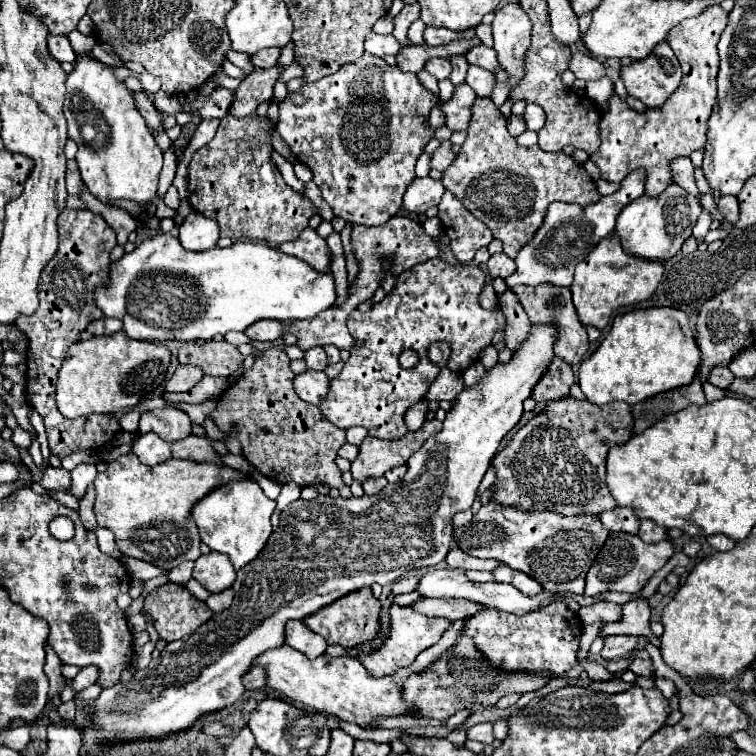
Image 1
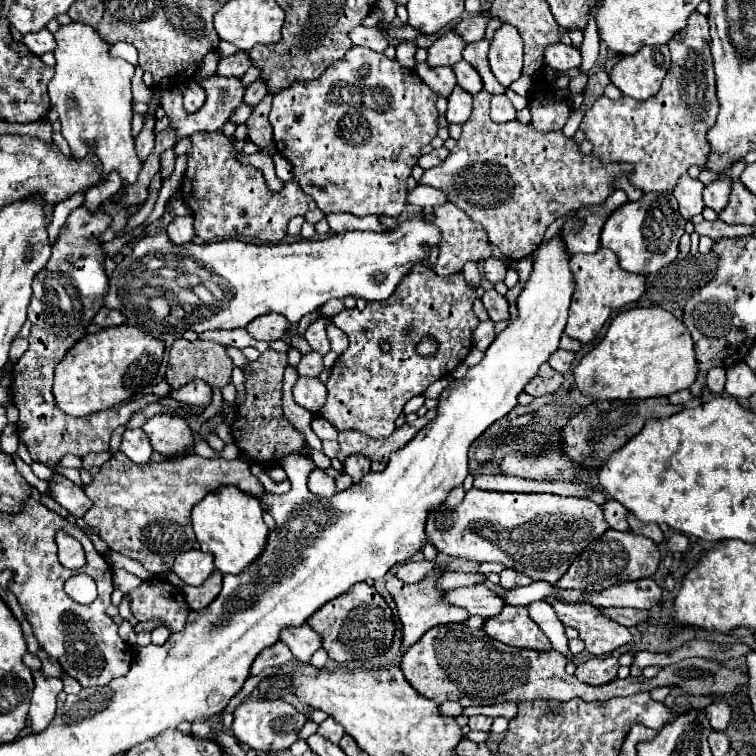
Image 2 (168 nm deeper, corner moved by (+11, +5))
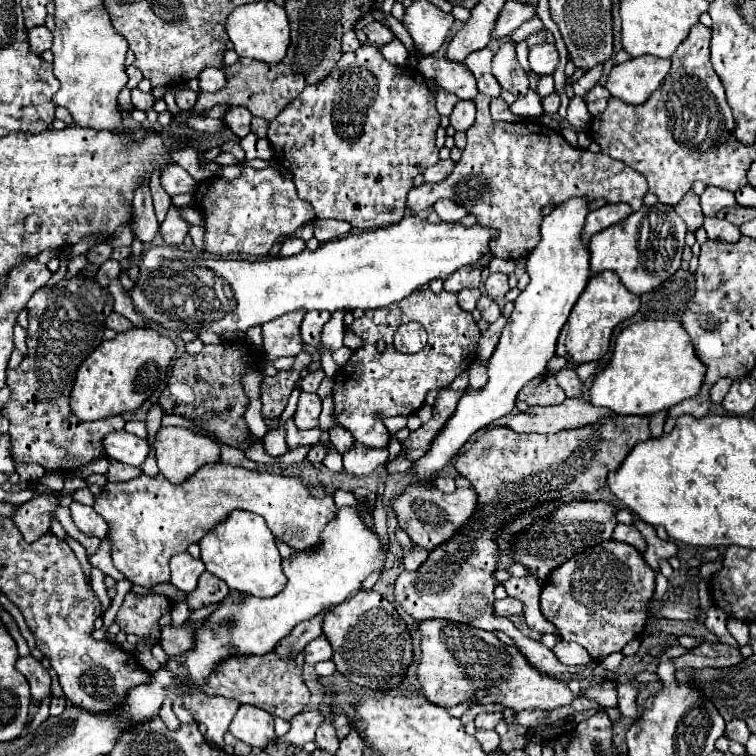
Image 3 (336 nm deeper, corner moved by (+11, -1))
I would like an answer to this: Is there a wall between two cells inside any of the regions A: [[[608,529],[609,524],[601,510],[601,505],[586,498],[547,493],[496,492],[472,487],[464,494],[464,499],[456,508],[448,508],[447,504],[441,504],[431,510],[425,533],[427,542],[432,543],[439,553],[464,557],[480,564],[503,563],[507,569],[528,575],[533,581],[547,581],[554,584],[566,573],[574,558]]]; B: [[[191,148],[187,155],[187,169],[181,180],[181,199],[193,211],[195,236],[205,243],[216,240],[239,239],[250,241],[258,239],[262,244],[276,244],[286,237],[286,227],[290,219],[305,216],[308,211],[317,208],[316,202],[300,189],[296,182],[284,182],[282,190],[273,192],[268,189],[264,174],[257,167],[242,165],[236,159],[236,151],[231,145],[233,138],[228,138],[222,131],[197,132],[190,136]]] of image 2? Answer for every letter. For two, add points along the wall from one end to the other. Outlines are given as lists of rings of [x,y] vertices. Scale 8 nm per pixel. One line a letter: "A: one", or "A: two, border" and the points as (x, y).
A: one
B: one

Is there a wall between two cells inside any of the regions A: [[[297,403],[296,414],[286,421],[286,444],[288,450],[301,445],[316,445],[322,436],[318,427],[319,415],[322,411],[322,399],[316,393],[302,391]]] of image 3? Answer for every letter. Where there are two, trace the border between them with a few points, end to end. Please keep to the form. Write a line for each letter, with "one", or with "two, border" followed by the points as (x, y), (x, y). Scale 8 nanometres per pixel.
A: two, border (293, 417), (293, 422), (302, 429), (317, 426)

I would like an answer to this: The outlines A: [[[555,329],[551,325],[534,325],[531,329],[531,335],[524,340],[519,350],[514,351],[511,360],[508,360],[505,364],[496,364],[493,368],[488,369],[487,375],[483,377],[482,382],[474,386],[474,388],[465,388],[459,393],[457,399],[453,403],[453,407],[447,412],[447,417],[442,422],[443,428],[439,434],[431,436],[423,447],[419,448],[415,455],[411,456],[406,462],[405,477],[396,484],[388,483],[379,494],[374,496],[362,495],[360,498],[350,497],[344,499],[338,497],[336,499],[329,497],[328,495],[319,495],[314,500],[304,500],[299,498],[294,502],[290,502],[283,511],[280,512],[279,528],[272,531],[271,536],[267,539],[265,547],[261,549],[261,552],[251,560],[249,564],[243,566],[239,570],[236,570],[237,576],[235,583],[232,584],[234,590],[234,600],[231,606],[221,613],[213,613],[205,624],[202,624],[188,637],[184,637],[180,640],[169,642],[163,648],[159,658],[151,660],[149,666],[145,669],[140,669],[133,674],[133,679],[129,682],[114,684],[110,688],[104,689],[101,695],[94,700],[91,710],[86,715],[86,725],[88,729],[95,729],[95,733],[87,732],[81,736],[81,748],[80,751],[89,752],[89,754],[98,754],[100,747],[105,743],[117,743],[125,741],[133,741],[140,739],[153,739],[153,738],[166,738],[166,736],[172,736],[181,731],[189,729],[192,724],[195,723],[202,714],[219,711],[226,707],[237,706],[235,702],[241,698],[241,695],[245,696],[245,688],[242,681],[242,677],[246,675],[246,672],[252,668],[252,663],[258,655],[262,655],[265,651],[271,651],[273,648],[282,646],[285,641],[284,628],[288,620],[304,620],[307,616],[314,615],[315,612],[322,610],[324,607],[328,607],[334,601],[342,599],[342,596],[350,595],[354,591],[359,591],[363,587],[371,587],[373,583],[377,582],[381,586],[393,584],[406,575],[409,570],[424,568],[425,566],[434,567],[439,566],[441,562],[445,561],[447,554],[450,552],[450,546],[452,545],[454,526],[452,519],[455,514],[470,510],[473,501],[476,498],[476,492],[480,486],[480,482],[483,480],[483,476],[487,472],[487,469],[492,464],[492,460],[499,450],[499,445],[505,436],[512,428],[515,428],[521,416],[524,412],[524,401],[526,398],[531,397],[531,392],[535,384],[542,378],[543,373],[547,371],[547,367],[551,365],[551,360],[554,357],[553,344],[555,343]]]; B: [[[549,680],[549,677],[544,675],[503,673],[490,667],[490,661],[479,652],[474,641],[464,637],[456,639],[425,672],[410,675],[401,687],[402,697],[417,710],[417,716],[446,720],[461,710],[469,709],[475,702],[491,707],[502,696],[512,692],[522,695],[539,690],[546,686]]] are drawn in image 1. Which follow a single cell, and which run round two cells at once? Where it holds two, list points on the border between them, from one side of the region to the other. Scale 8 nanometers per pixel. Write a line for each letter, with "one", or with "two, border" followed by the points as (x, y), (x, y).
A: one
B: one

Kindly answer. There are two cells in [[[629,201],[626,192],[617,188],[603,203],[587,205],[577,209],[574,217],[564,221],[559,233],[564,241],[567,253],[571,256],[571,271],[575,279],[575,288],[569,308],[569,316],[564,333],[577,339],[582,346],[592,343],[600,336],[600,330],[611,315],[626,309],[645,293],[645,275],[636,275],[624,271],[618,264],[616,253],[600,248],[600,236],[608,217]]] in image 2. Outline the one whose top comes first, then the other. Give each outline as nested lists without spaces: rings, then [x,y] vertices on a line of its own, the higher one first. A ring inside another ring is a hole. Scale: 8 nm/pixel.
[[[617,188],[603,203],[577,209],[574,217],[564,221],[559,233],[569,256],[593,254],[600,248],[600,236],[608,217],[629,201],[626,192]]]
[[[598,248],[593,254],[571,256],[571,271],[575,279],[575,288],[569,308],[569,316],[564,333],[577,339],[582,346],[592,343],[600,336],[600,330],[611,315],[626,309],[645,293],[645,275],[636,275],[624,271],[618,264],[616,253],[610,249]]]

